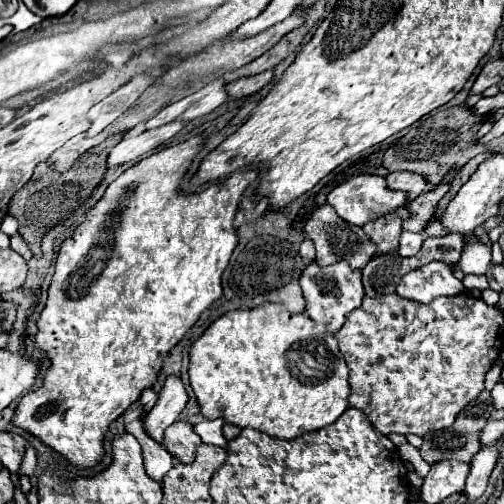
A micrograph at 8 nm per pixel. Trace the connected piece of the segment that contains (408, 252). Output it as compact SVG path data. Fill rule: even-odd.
M402 232L402 238L400 238L400 256L414 256L420 246L424 242L424 236L422 234L414 234L414 232Z

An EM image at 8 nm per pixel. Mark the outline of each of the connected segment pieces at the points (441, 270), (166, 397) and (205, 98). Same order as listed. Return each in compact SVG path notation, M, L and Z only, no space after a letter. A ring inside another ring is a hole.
M430 262L414 272L408 272L396 286L398 296L424 304L438 296L454 296L460 292L462 282L454 278L452 266L446 266L442 262Z
M170 376L158 394L156 406L144 416L146 434L150 434L158 444L164 446L164 430L180 416L182 408L188 402L188 394L184 390L184 384L180 378Z
M218 78L210 84L206 84L202 90L186 96L184 100L178 100L170 106L166 106L164 110L160 110L154 118L150 118L146 122L146 130L152 130L152 128L158 128L158 126L164 126L172 120L184 120L184 122L190 122L194 118L200 118L200 116L206 116L210 114L212 110L216 110L222 102L226 100L226 90L224 90L224 80Z

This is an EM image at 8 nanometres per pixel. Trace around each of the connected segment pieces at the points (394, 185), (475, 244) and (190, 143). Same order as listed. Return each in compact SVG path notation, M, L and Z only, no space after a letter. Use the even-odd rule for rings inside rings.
M392 172L386 178L386 186L390 190L402 190L408 196L408 202L414 200L418 194L428 190L428 184L422 180L422 176L414 172Z
M472 238L462 252L462 258L458 262L464 274L484 274L490 266L490 248L476 238Z
M194 136L182 144L164 148L148 158L144 158L142 162L138 162L136 166L128 168L122 176L118 176L104 192L104 196L98 200L98 204L86 214L86 220L74 230L74 234L70 238L66 238L62 242L60 254L58 254L58 262L56 262L56 272L52 276L52 284L48 288L48 302L36 322L38 332L34 336L34 346L38 350L44 350L50 358L50 368L44 376L42 386L36 392L28 392L16 406L16 412L12 416L14 426L26 430L28 434L36 436L38 440L42 440L46 446L50 446L52 450L56 450L60 456L64 456L72 466L76 468L92 468L96 466L102 456L104 456L104 434L108 430L108 426L126 412L126 408L130 404L134 404L142 390L152 388L160 370L162 370L162 362L166 358L166 354L182 340L182 336L194 326L194 322L198 320L198 316L214 302L222 296L222 284L220 284L220 276L224 272L224 268L228 266L230 254L236 248L238 236L236 230L232 228L232 220L236 216L238 204L240 204L240 196L242 192L248 188L248 184L256 178L254 170L246 170L246 172L236 172L230 178L226 178L224 182L212 184L206 190L198 192L198 194L190 194L190 196L182 196L178 192L178 184L182 180L182 176L186 174L192 158L200 152L202 148L202 136Z

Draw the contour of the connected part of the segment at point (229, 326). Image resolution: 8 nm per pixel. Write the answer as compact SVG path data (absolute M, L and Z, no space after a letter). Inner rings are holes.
M262 304L258 308L252 310L234 310L234 312L226 312L222 314L218 320L214 320L206 332L192 344L190 348L190 366L188 366L188 376L190 376L190 384L192 390L196 394L198 406L204 414L204 418L222 418L228 424L234 424L238 428L254 428L260 432L266 432L268 436L274 438L284 438L284 440L292 440L292 438L308 438L314 442L314 432L322 430L324 426L330 426L332 422L336 422L342 412L348 408L348 394L350 394L350 386L348 386L348 366L344 362L344 356L338 350L338 342L332 334L320 334L320 330L314 328L314 322L306 316L306 314L292 314L288 308L284 308L282 304Z

